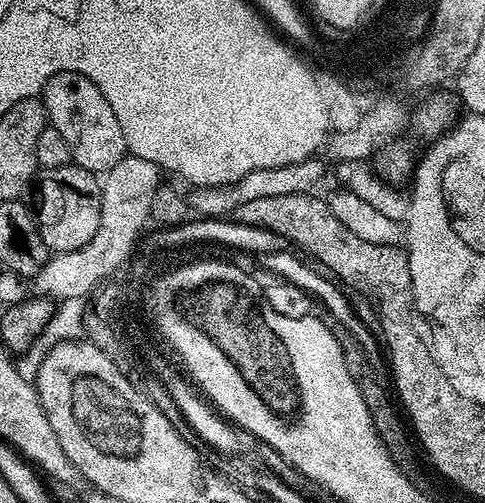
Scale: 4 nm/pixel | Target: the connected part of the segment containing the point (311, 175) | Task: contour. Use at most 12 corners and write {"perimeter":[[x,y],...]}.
{"perimeter":[[319,158],[253,170],[195,188],[192,213],[227,218],[256,198],[311,194],[329,168]]}

